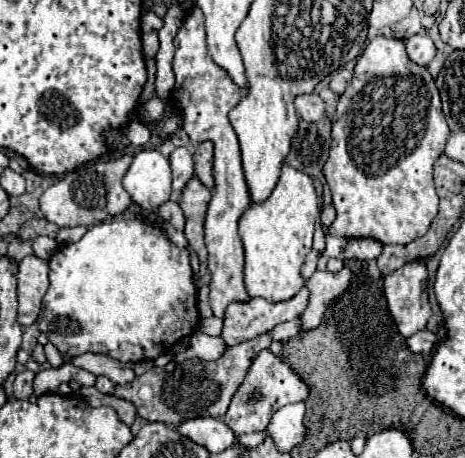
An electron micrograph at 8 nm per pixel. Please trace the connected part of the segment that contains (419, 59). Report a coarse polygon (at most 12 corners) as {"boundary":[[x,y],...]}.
{"boundary":[[427,33],[405,41],[409,59],[429,65],[435,57],[435,43]]}

